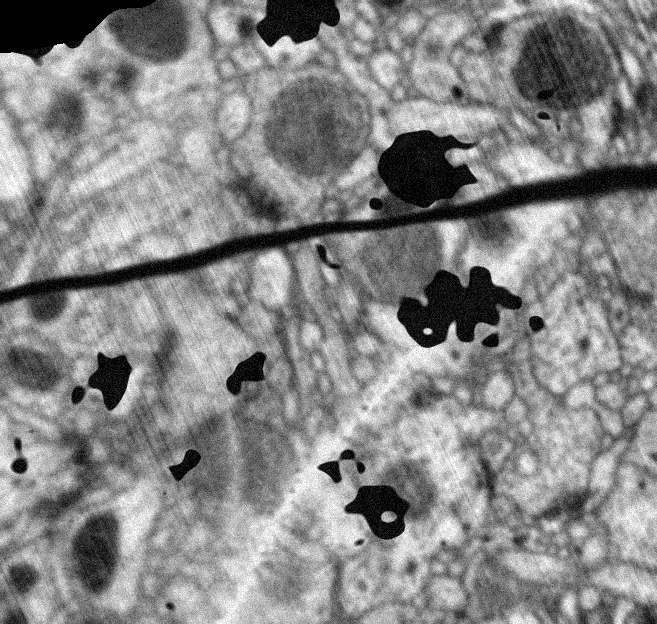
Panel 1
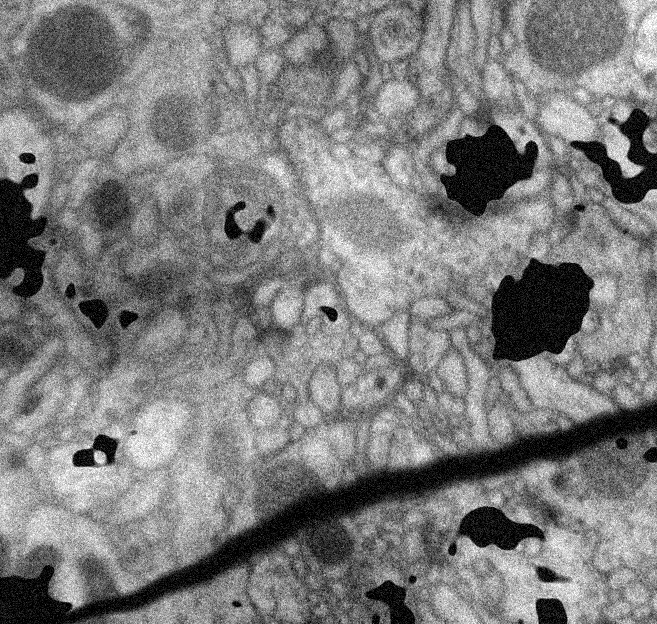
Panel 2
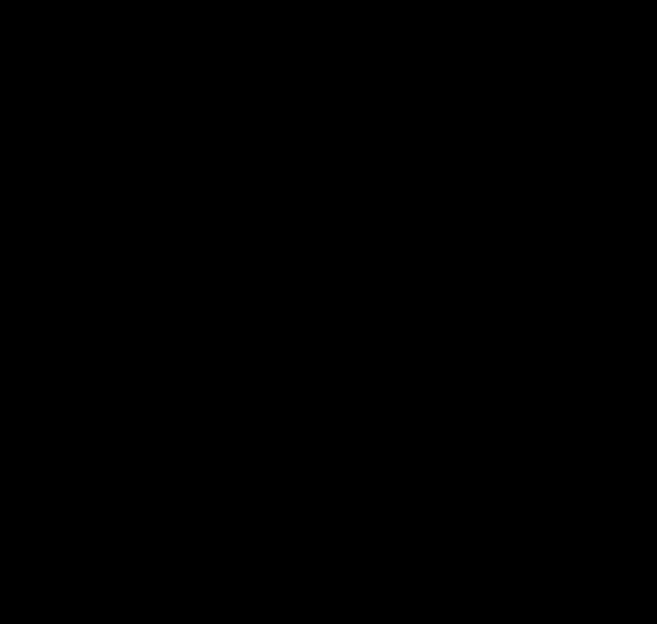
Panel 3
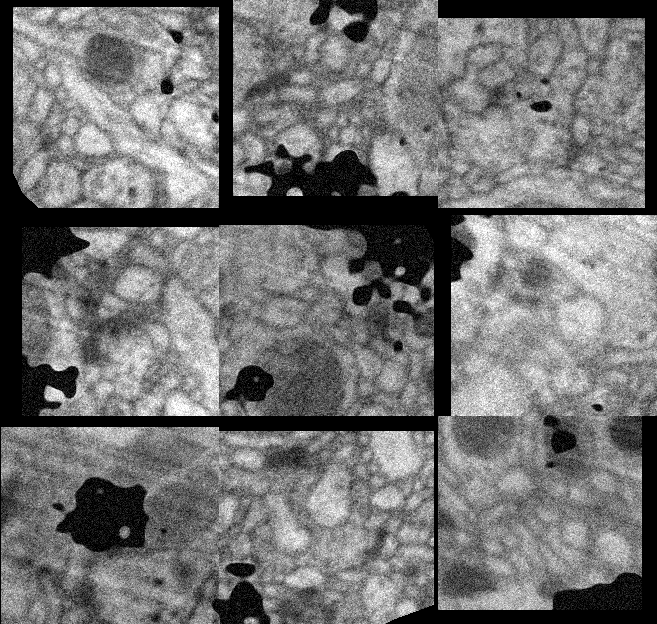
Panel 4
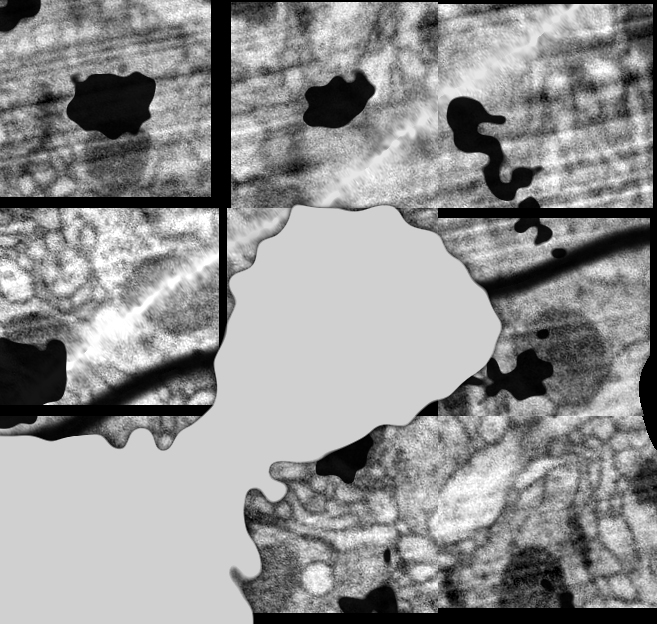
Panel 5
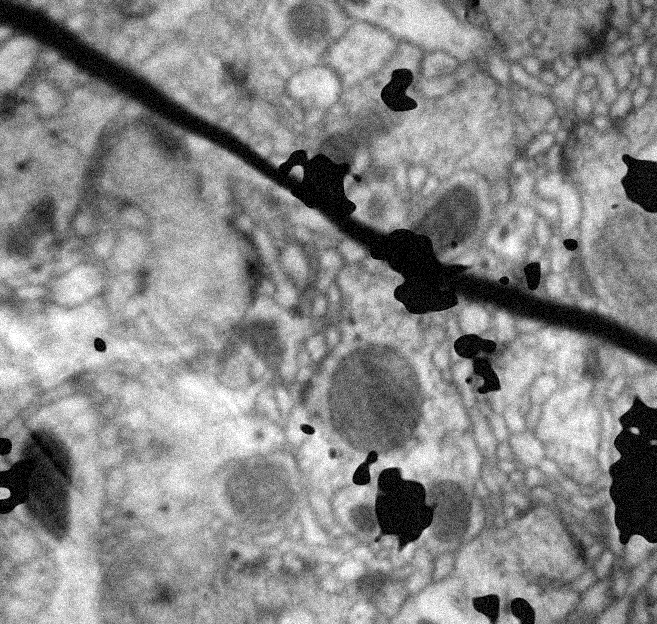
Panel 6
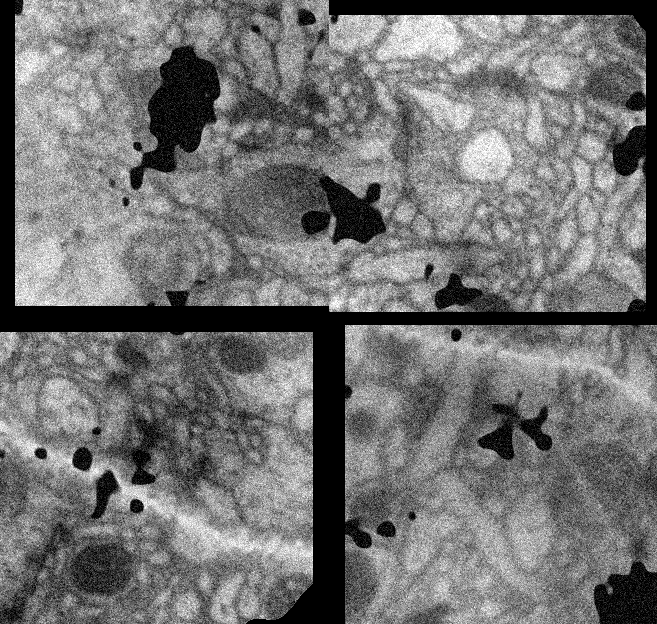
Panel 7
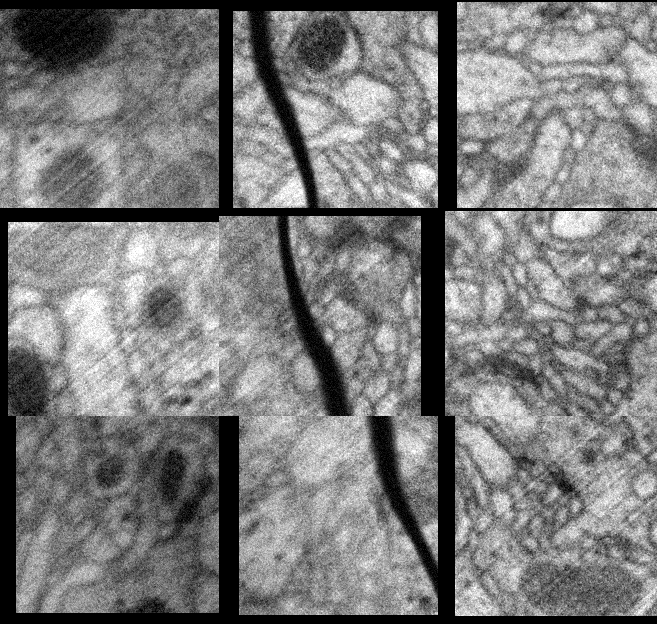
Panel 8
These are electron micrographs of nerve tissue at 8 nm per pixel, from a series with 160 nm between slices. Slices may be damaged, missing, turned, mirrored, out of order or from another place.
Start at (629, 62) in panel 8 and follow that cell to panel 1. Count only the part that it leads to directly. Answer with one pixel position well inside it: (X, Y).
(530, 170)

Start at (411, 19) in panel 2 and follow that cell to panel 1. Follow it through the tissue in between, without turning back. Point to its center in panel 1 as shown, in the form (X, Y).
(386, 66)

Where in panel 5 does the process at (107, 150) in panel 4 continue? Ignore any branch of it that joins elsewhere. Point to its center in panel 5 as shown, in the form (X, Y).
(13, 283)

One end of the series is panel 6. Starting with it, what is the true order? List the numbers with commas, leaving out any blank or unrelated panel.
6, 5, 1, 4, 7, 2, 8

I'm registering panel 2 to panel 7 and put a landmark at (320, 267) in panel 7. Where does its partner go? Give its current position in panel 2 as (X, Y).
(372, 304)

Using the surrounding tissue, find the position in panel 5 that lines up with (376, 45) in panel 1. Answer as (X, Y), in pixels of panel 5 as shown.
(613, 427)

